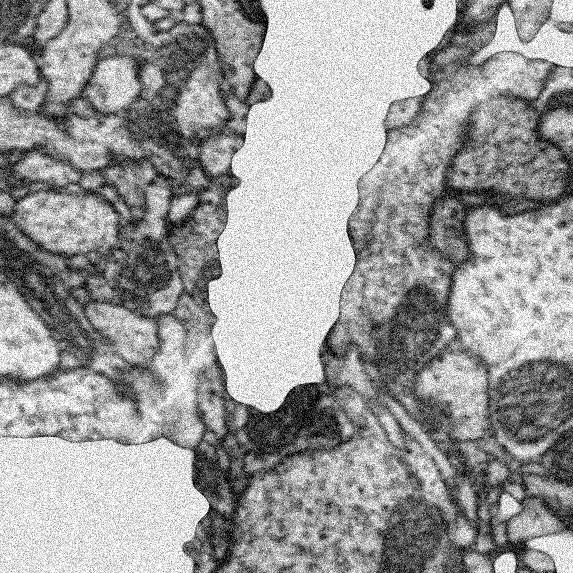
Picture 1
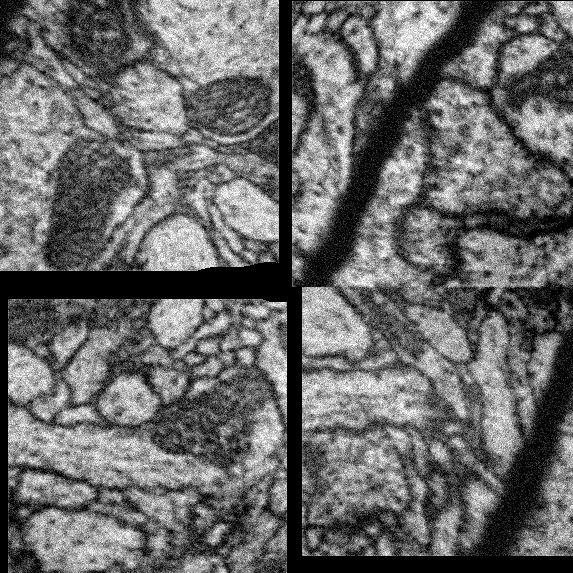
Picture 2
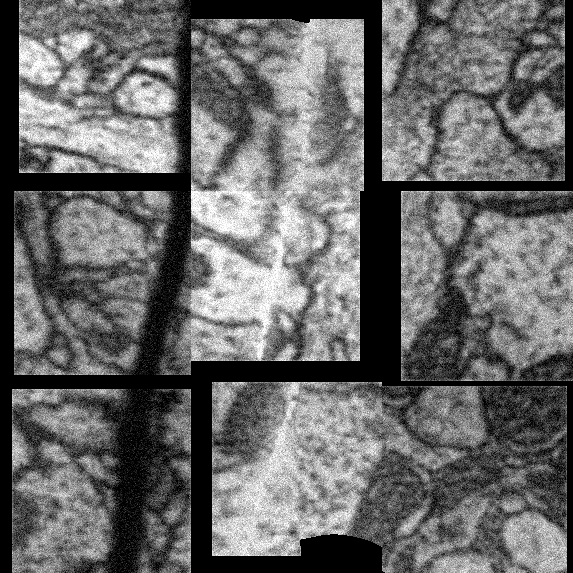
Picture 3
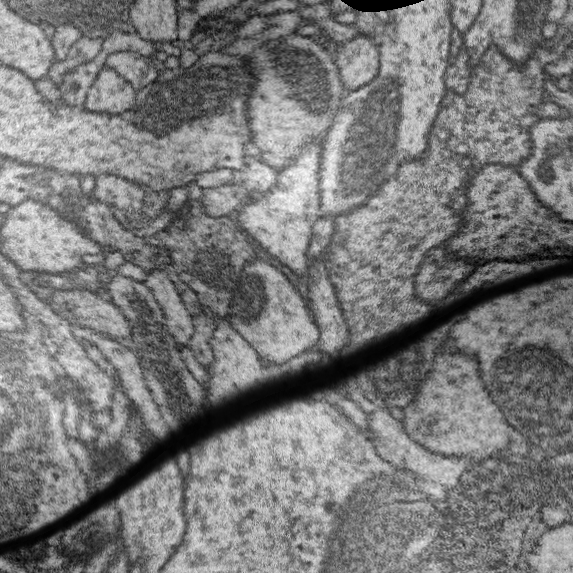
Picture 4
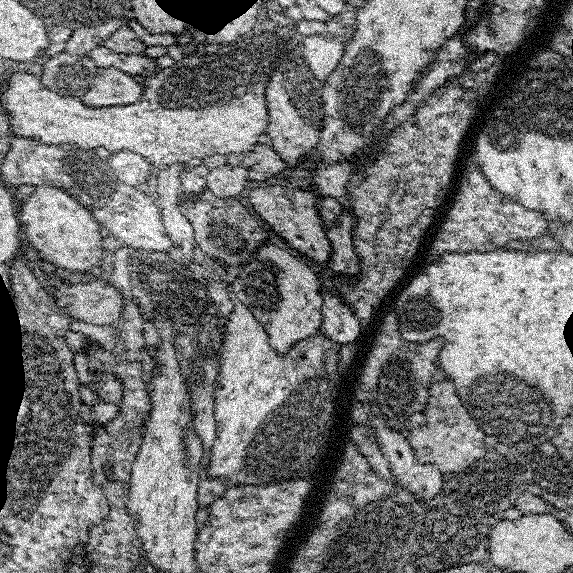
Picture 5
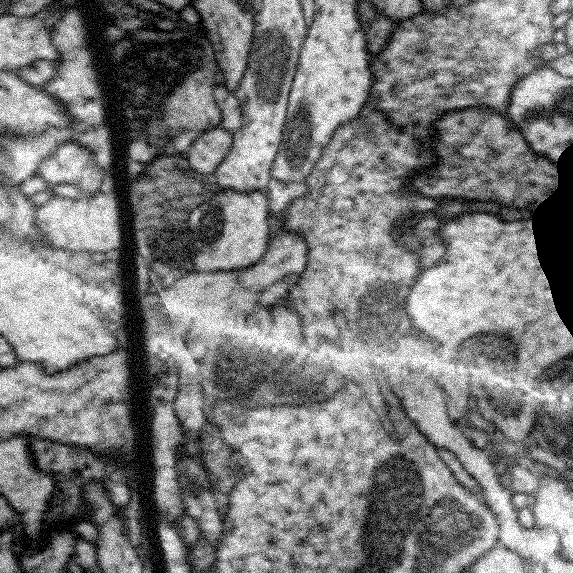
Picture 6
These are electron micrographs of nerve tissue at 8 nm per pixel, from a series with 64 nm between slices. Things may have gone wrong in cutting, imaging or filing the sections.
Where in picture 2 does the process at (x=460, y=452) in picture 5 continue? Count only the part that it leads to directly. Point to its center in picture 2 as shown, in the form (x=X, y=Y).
(x=150, y=105)

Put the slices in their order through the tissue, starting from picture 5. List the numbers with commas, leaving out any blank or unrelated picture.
5, 4, 3, 2, 1, 6

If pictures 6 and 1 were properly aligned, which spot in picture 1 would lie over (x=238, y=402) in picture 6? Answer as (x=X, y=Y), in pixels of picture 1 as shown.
(x=273, y=451)

